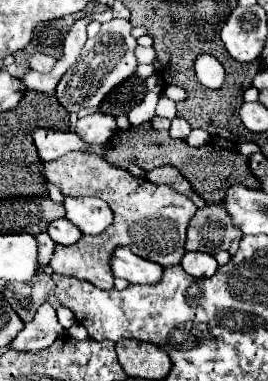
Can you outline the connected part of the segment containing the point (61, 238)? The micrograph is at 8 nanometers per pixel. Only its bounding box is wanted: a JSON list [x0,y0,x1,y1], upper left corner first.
[47,218,81,244]

